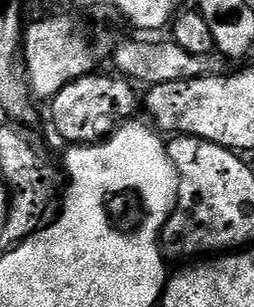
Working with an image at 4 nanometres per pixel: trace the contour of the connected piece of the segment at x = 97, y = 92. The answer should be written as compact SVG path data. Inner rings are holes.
M93 74L71 80L66 86L62 86L62 90L58 90L58 94L50 101L52 124L62 139L69 140L69 145L83 146L107 140L119 125L135 113L132 111L135 110L136 104L138 108L138 96L136 100L135 92L137 89L133 81L119 74L100 75Z

